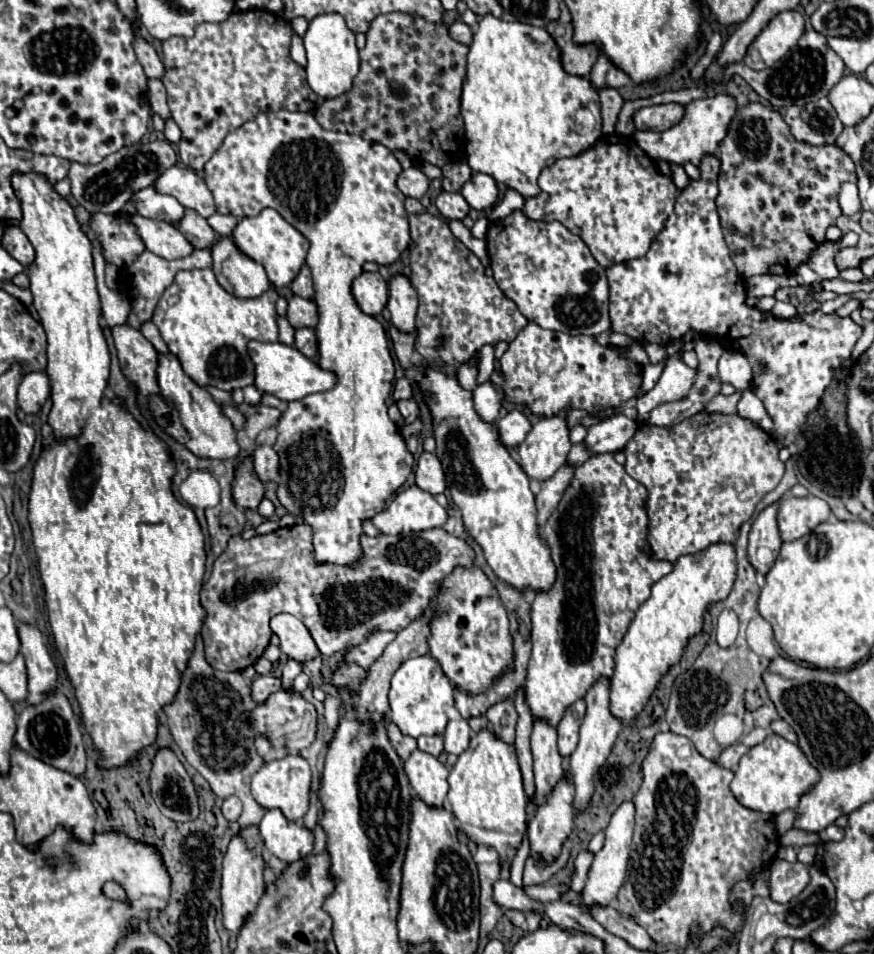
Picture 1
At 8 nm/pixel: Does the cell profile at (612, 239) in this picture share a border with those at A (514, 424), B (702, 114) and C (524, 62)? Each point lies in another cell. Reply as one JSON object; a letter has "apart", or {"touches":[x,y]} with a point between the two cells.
{"A":"apart","B":{"touches":[643,149]},"C":{"touches":[554,163]}}

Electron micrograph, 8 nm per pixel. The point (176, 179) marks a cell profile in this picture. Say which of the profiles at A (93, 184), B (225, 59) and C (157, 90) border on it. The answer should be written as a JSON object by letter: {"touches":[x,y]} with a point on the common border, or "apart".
{"A":{"touches":[165,170]},"B":{"touches":[191,168]},"C":"apart"}

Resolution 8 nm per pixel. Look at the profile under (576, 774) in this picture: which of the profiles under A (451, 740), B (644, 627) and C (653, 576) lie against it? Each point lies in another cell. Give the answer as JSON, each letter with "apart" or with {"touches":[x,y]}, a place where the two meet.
{"A":"apart","B":{"touches":[610,705]},"C":{"touches":[593,684]}}

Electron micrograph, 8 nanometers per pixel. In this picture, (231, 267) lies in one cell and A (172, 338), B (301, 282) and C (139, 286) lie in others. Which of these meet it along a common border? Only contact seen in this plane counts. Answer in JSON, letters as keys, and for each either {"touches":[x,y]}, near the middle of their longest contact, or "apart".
{"A":{"touches":[233,293]},"B":"apart","C":{"touches":[211,257]}}

